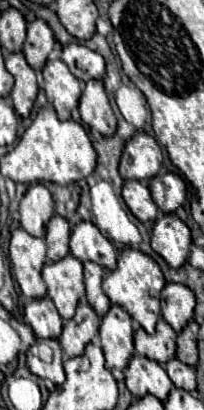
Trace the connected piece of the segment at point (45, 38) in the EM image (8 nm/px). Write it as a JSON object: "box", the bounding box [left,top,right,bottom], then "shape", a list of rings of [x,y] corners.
{"box":[23,18,55,70],"shape":[[[37,18],[27,28],[27,40],[23,46],[23,54],[35,70],[41,70],[43,64],[47,62],[49,52],[53,50],[53,44],[55,44],[53,30],[49,28],[49,24],[45,20]]]}

